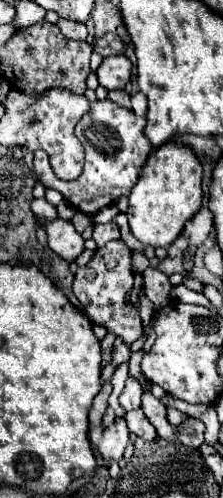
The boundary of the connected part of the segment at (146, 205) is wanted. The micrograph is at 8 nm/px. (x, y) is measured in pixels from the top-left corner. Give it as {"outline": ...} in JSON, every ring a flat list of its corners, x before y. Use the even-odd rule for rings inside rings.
{"outline":[[167,141,165,145,153,149,129,195,127,217,131,233,143,245,167,249,179,237,185,223,201,209,203,203,201,181,203,167,189,147,177,145,175,141]]}

